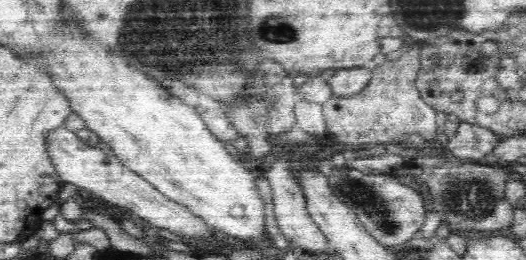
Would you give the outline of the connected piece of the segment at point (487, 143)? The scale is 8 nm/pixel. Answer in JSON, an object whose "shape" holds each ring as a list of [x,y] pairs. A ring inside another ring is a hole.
{"shape":[[[461,121],[455,125],[455,133],[448,137],[446,151],[461,160],[482,161],[505,135],[477,123]]]}

